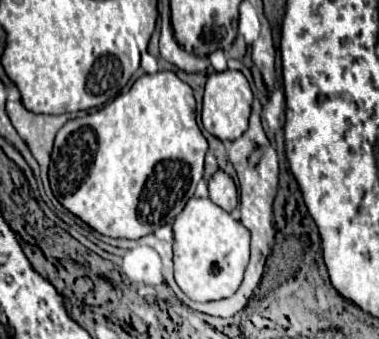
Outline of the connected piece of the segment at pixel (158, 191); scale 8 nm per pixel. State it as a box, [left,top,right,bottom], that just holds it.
[50,71,208,239]

